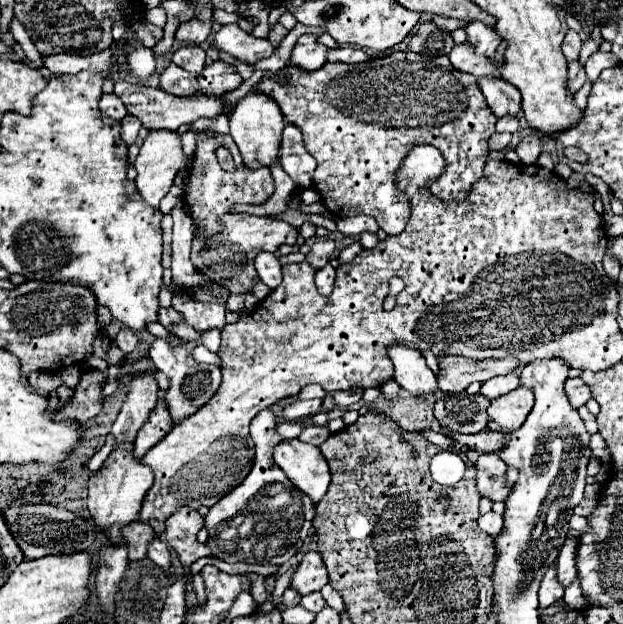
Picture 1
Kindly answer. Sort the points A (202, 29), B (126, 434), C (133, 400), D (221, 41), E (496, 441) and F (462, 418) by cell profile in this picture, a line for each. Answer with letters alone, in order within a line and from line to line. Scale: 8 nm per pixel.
A
B C
D
E
F

